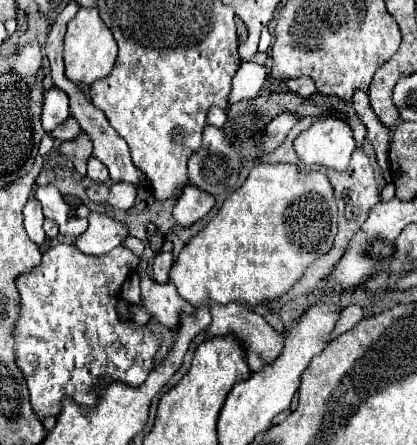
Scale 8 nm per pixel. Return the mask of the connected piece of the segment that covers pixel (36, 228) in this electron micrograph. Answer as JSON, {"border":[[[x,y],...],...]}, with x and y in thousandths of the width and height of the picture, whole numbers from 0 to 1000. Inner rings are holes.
{"border":[[[72,445],[67,458],[58,463],[58,476],[53,481],[58,481],[58,512],[67,521],[67,535],[77,544],[86,544],[89,551],[98,551],[110,528],[103,517],[108,488],[96,454],[86,445]]]}

